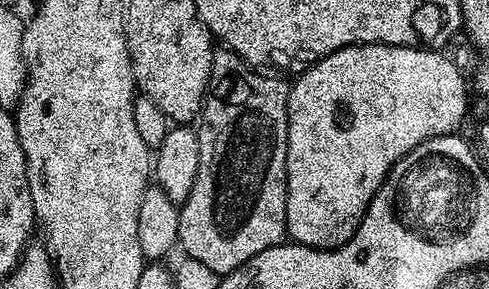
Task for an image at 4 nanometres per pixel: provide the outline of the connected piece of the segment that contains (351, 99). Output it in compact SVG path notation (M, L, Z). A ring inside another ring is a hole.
M347 46L341 50L334 51L333 54L326 54L324 57L319 58L316 63L308 67L307 70L303 71L299 75L300 78L295 83L291 83L290 89L288 91L288 199L286 200L286 216L288 217L288 238L291 239L293 243L299 244L301 246L309 246L315 250L334 250L341 246L344 246L348 241L354 236L354 232L360 226L360 221L364 219L364 213L368 211L368 205L372 202L372 197L378 192L378 188L382 183L384 183L384 177L389 174L392 170L392 165L399 160L399 158L404 158L408 153L414 149L415 146L421 146L426 140L431 138L442 138L451 135L452 130L456 130L460 126L460 121L464 118L464 113L468 110L468 90L464 87L464 78L460 75L460 70L451 62L448 58L443 58L443 53L437 52L432 48L421 48L418 46Z

